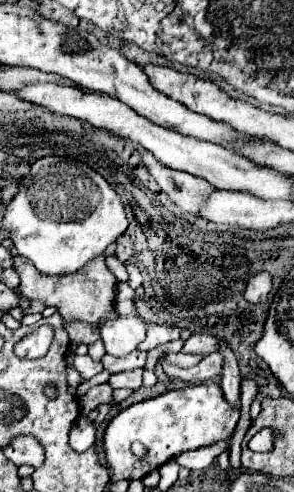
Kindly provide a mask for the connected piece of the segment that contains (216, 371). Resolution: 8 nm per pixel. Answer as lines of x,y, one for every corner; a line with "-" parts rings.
220,353
206,355
198,365
188,367
188,369
182,369
182,367
176,367
168,361
162,361
162,369
164,369
164,373
168,373
172,377
178,377
182,381
188,381
188,383
204,383
204,381
220,375
222,357
220,357

